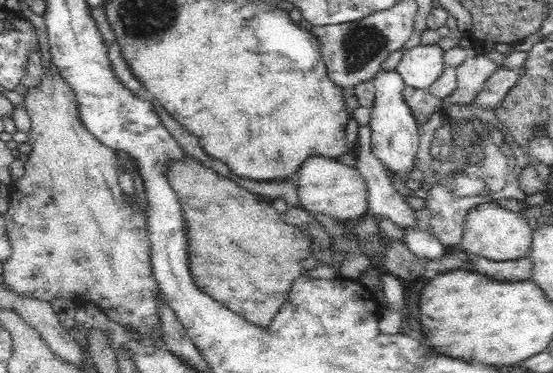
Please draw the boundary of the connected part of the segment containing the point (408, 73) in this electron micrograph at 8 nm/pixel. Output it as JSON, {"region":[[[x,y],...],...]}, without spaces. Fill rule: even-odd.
{"region":[[[437,43],[429,45],[418,45],[404,51],[404,56],[395,70],[403,77],[405,86],[416,89],[429,88],[444,71],[445,62],[443,60],[444,50]]]}

